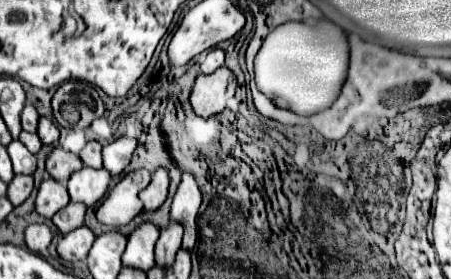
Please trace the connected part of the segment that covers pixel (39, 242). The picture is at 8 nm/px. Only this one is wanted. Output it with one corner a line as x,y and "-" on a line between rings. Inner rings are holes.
33,223
25,229
25,243
33,253
39,253
39,255
47,253
51,239
53,239
53,233
45,223

